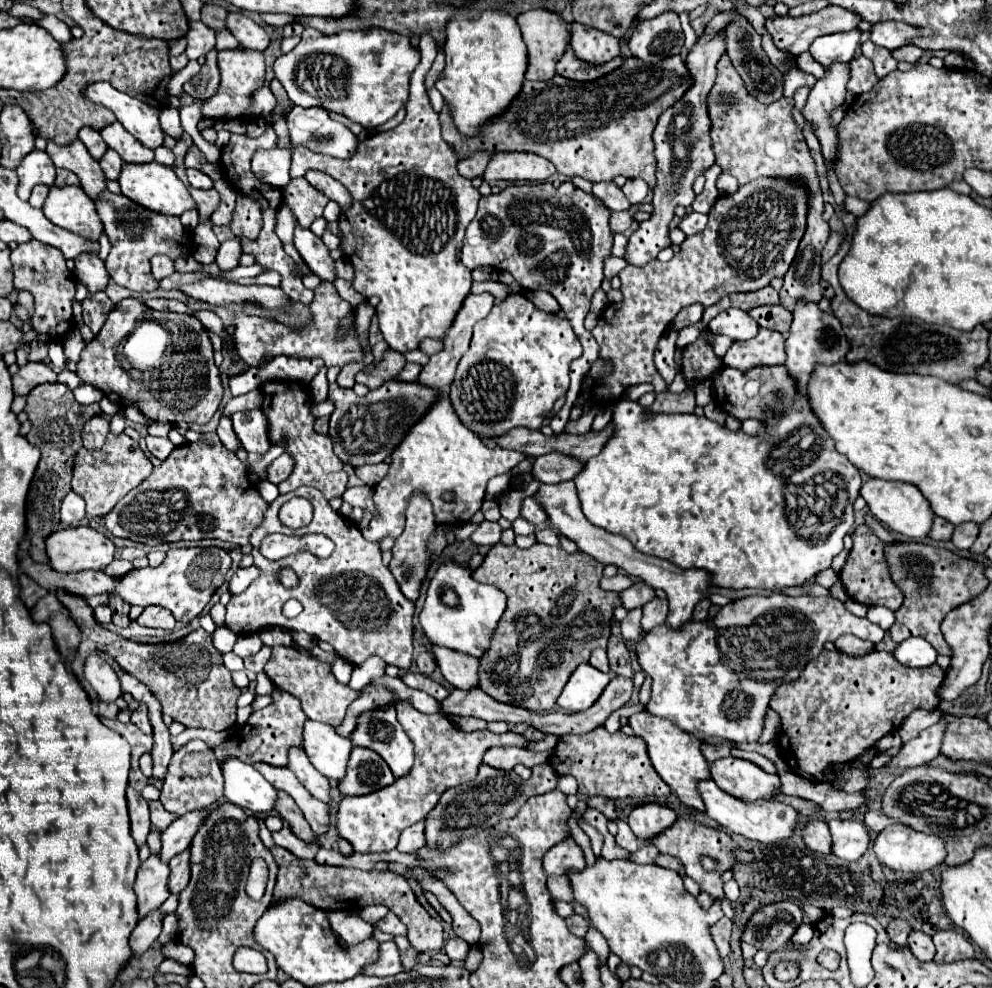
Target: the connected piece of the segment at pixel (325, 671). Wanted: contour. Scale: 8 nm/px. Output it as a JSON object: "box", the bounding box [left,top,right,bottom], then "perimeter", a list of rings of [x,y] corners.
{"box":[265,647,359,725],"perimeter":[[[273,647],[273,655],[265,665],[265,673],[277,689],[287,691],[301,701],[301,707],[309,719],[327,725],[339,725],[345,717],[349,703],[359,695],[359,691],[351,691],[347,685],[341,685],[333,677],[329,663],[323,663],[295,647]]]}

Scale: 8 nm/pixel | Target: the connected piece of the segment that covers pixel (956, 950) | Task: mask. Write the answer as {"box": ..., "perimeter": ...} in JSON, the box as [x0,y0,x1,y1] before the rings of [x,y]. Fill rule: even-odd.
{"box":[933,929,975,963],"perimeter":[[[955,929],[937,931],[937,933],[933,935],[933,943],[935,943],[935,947],[937,947],[935,961],[951,963],[951,961],[971,959],[971,957],[975,955],[973,945],[965,939],[963,933],[959,933],[959,931],[955,931]]]}

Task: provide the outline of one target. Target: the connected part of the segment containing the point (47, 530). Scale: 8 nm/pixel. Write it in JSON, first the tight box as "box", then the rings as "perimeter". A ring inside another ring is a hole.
{"box":[25,383,101,563],"perimeter":[[[43,383],[37,385],[27,395],[25,413],[31,421],[31,431],[27,435],[27,441],[39,447],[41,461],[37,465],[35,477],[31,481],[29,493],[27,493],[27,539],[31,543],[29,555],[37,563],[49,563],[45,553],[45,537],[51,535],[55,529],[55,523],[59,523],[59,507],[63,497],[71,491],[71,471],[73,471],[73,459],[81,445],[81,429],[87,419],[101,413],[99,405],[81,405],[75,401],[73,393],[61,385],[61,383]]]}

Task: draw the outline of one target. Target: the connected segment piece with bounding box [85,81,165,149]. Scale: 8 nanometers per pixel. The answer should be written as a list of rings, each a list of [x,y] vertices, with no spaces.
[[[93,83],[85,89],[87,99],[101,103],[109,107],[117,121],[147,149],[157,149],[163,145],[163,131],[159,127],[159,109],[129,97],[125,93],[119,93],[109,83]]]

